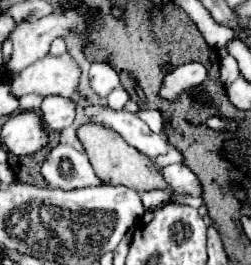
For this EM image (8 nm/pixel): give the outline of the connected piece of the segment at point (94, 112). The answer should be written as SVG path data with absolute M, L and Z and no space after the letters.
M87 103L83 111L93 123L101 123L117 131L131 147L141 151L145 157L155 159L167 153L167 137L149 131L149 127L133 113L115 111L115 109L109 109L103 105L91 105L91 103Z

